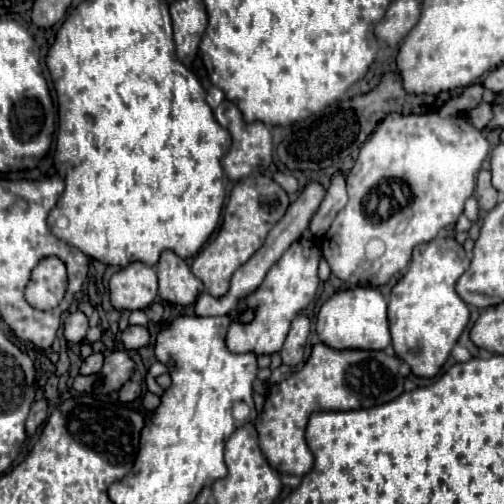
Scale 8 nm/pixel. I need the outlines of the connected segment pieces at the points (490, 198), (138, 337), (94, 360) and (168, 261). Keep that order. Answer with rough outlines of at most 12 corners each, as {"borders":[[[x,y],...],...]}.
{"borders":[[[478,172],[476,200],[480,210],[492,210],[498,192],[490,184],[490,172]],[[128,326],[122,332],[126,350],[148,344],[150,334],[144,326]],[[90,354],[80,366],[80,374],[96,374],[104,354]],[[172,250],[158,260],[160,298],[194,304],[202,282]]]}

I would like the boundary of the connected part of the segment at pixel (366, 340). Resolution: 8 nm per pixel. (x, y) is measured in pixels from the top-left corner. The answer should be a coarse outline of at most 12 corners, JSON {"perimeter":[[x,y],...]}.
{"perimeter":[[364,286],[320,306],[316,332],[332,350],[384,350],[386,300]]}

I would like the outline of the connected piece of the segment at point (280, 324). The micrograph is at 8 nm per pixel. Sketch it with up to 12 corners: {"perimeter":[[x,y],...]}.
{"perimeter":[[296,240],[244,300],[232,352],[274,354],[316,294],[320,248]]}

